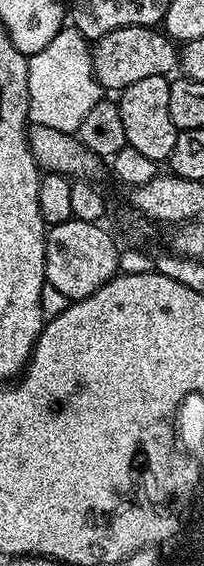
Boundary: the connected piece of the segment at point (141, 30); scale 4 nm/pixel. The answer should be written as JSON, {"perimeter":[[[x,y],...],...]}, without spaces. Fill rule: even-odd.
{"perimeter":[[[130,25],[109,31],[109,35],[94,42],[91,50],[92,69],[104,90],[122,91],[141,79],[150,79],[152,75],[167,77],[174,74],[180,52],[180,46],[166,32],[150,25]]]}

